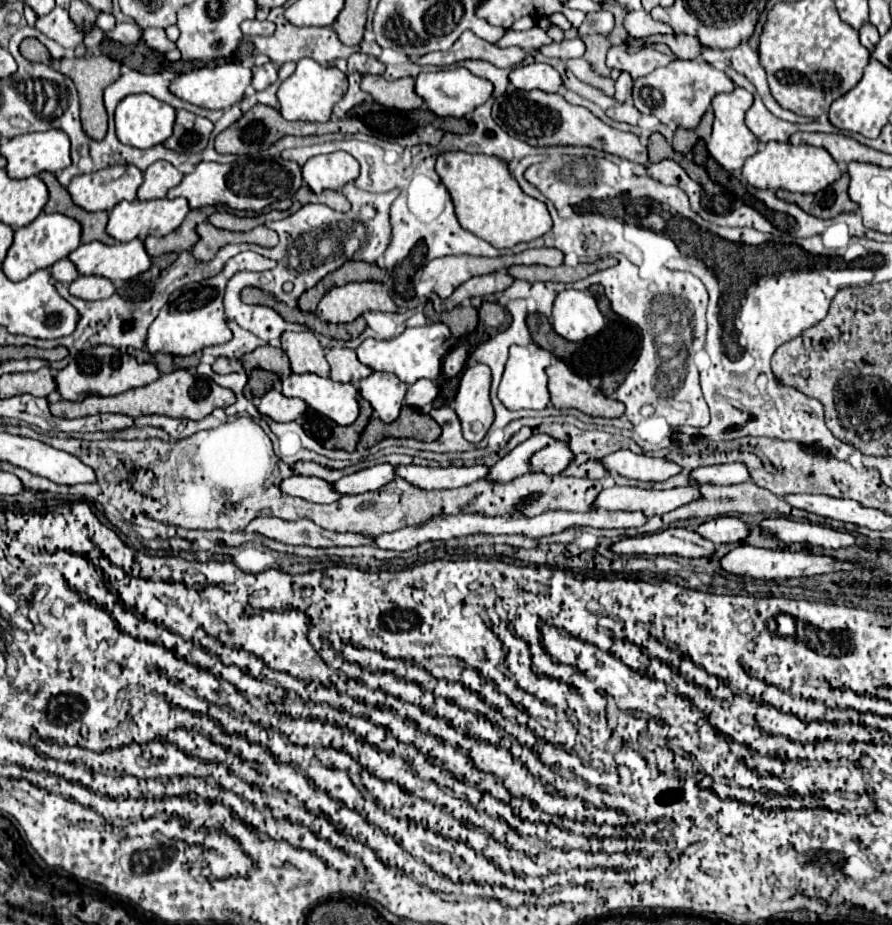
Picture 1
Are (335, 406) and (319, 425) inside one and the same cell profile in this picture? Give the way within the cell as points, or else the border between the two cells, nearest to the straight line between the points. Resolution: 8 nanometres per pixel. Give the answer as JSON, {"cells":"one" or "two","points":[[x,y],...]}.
{"cells":"two","points":[[309,408],[330,418],[339,426],[349,426],[349,424],[355,422],[359,415],[359,396]]}

